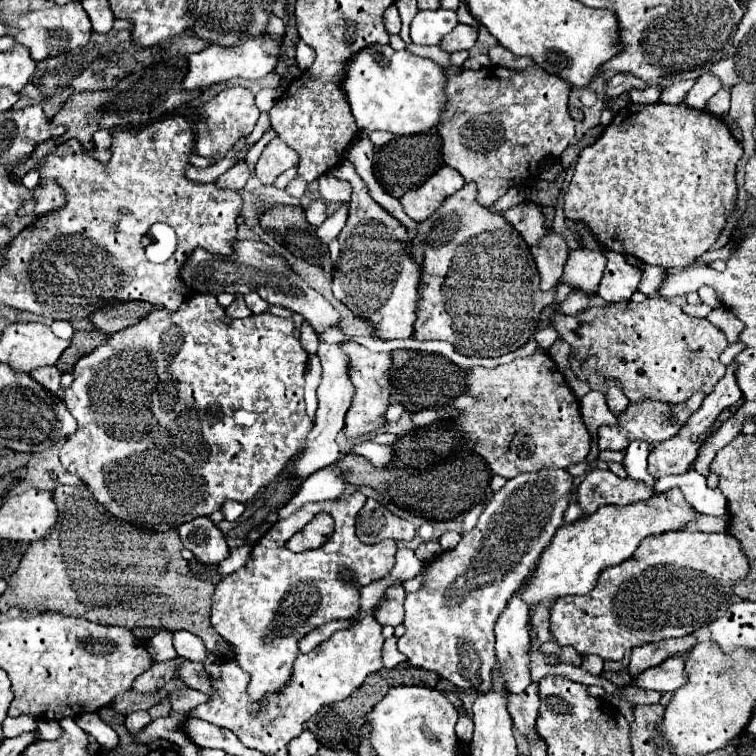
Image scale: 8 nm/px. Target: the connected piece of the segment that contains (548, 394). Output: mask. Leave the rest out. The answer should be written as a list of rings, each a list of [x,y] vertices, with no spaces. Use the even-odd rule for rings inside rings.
[[[538,349],[532,357],[518,357],[506,365],[498,365],[494,369],[474,367],[468,371],[468,387],[464,387],[464,395],[454,399],[454,405],[446,403],[446,409],[456,411],[452,423],[460,427],[464,437],[464,449],[470,449],[482,455],[490,469],[504,477],[516,477],[524,471],[538,471],[544,467],[570,467],[586,459],[590,451],[590,433],[580,415],[580,403],[576,403],[576,395],[566,385],[564,375],[558,373],[554,361]]]

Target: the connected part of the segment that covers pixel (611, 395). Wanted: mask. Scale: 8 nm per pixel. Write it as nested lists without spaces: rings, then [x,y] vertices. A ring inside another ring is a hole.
[[[612,383],[608,387],[606,403],[608,403],[608,407],[610,407],[610,411],[614,415],[622,415],[622,411],[626,411],[626,407],[628,407],[628,399],[622,395],[622,389],[616,383]]]

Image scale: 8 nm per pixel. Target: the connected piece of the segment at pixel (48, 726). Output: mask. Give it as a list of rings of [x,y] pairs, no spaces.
[[[40,721],[38,723],[38,731],[36,731],[36,739],[58,739],[62,733],[58,721]]]

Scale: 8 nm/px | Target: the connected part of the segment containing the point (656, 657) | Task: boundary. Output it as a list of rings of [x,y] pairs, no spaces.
[[[690,633],[680,639],[664,639],[658,643],[646,643],[646,645],[634,647],[628,671],[630,671],[630,675],[636,675],[638,671],[644,671],[648,667],[656,667],[658,663],[662,663],[668,657],[688,653],[696,643],[698,643],[696,635]]]

